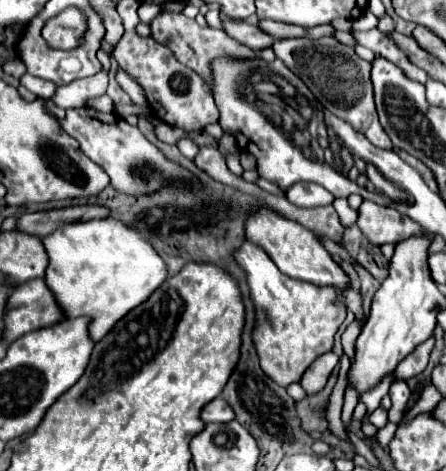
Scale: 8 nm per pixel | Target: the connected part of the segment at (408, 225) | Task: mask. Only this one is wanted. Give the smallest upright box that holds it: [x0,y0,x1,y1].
[357,200,427,246]

